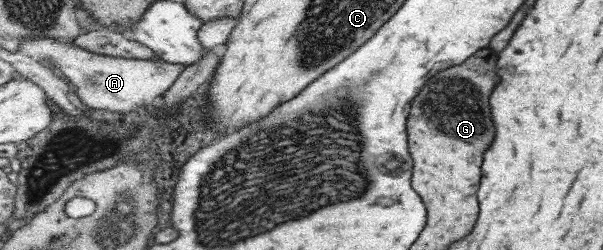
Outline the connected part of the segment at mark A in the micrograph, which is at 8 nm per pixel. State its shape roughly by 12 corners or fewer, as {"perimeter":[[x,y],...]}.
{"perimeter":[[23,38],[93,110],[137,112],[187,68]]}

